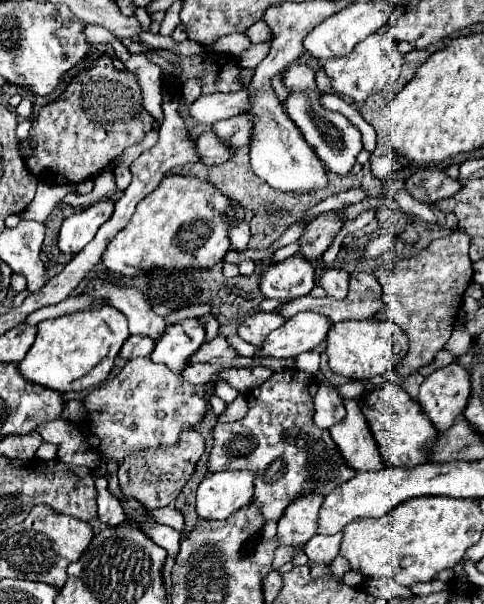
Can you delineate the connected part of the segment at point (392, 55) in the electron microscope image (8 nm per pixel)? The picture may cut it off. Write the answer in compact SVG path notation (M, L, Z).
M378 31L378 33L372 33L370 37L366 37L364 41L360 41L360 45L352 53L348 53L346 57L334 57L334 59L326 61L324 71L332 77L334 91L350 97L360 111L364 101L372 93L380 91L386 83L398 79L404 63L406 63L406 59L404 59L404 53L400 53L398 43L390 41L390 37L386 37L386 33Z

